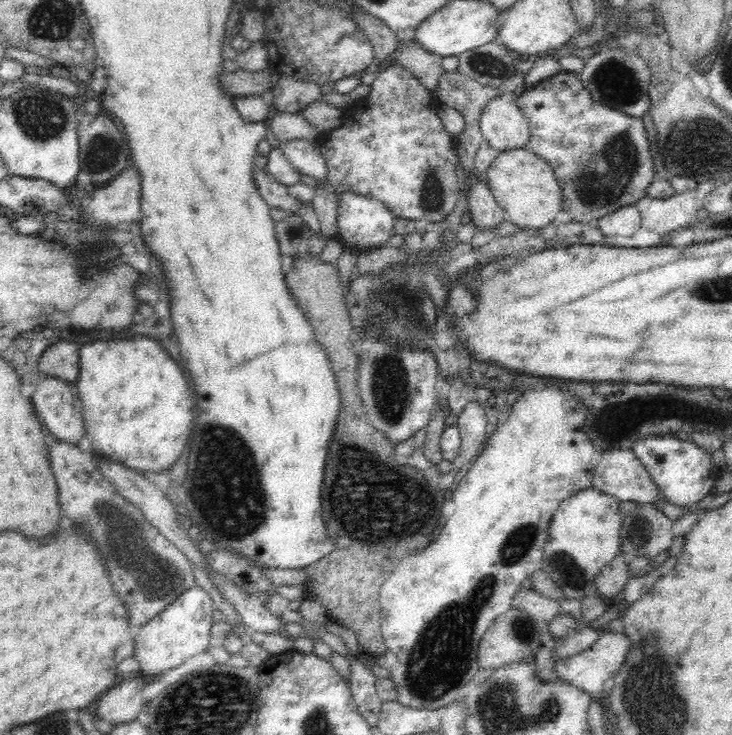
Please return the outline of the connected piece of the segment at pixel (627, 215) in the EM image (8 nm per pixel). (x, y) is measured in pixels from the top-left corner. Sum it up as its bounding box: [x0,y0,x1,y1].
[597,205,641,237]

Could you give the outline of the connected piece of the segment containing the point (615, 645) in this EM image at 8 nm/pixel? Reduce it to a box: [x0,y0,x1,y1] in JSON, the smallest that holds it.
[553,628,628,701]

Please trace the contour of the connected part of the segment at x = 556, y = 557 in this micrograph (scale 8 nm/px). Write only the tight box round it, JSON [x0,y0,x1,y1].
[541,487,621,599]

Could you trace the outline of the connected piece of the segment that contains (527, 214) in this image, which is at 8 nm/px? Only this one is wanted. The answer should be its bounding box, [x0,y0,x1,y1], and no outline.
[483,147,563,229]

